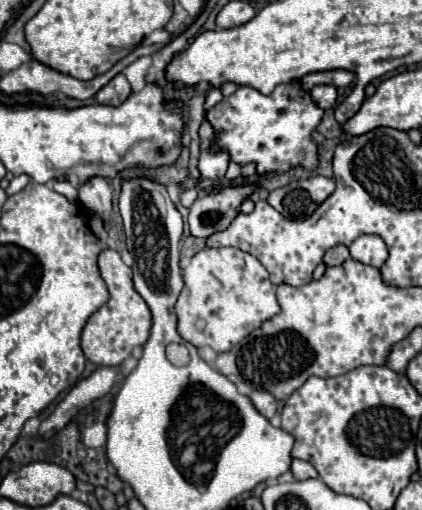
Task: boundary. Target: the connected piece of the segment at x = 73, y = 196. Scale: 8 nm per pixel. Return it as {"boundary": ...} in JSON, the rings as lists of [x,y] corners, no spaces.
{"boundary":[[[52,182],[54,192],[66,196],[70,202],[78,202],[78,190],[72,184],[62,184],[62,182]]]}

